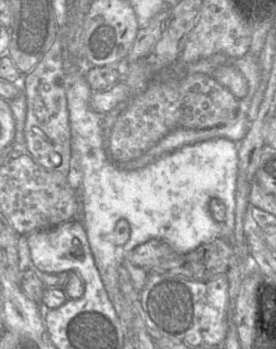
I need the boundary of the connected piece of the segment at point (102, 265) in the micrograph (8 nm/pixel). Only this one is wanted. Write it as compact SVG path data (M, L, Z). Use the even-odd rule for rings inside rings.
M65 60L65 74L63 77L63 88L66 94L67 110L69 113L69 125L70 125L70 133L71 133L71 157L77 160L82 170L81 188L82 188L82 196L83 196L83 202L84 202L84 211L82 214L81 222L86 230L87 239L89 242L92 255L94 257L96 267L100 273L100 276L104 284L104 287L107 291L107 294L114 306L113 297L115 296L116 293L120 293L119 282L118 282L118 277L119 277L118 268L120 265L122 265L126 269L130 277L130 280L132 282L132 285L138 293L144 288L147 278L149 276L148 273L143 268L135 266L129 261L127 261L126 259L124 259L124 256L130 251L132 251L136 246L143 244L151 239L159 239L166 242L176 254L182 255L182 254L186 254L195 250L196 248L198 248L199 246L203 244L213 242L214 240L221 237L222 222L215 221L213 217L211 216L211 213L209 211L209 201L212 198L217 198L220 201L222 201L226 207L225 216L228 215L228 206L229 206L229 209L235 209L235 206L236 206L235 192L236 192L237 177L238 177L238 158L239 158L238 144L239 143L235 143L225 138L215 138L215 139L199 142L193 145L184 146L170 154L167 154L159 158L158 160L154 161L153 163L147 165L146 167L142 169L132 170L132 171L125 171L125 170L118 169L116 167L116 163L112 162L111 159L108 158L104 150L104 140L103 140L103 130L102 130L102 121L103 121L104 114L99 114L90 107L89 100L93 91L91 90L88 83L86 82L86 79L84 76L85 71L86 69L82 69L78 67L77 65L73 65L72 61ZM120 219L125 219L130 226L129 239L122 248L118 248L115 245L115 227L117 222Z

